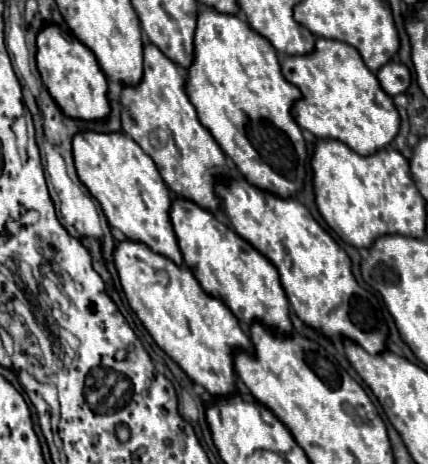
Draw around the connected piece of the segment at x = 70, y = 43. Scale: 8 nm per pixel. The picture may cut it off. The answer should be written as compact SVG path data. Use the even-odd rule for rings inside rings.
M45 26L37 36L37 66L43 78L43 84L51 92L53 100L75 120L107 120L111 106L107 98L107 78L101 72L93 52L81 44L71 32L65 32L61 26Z

